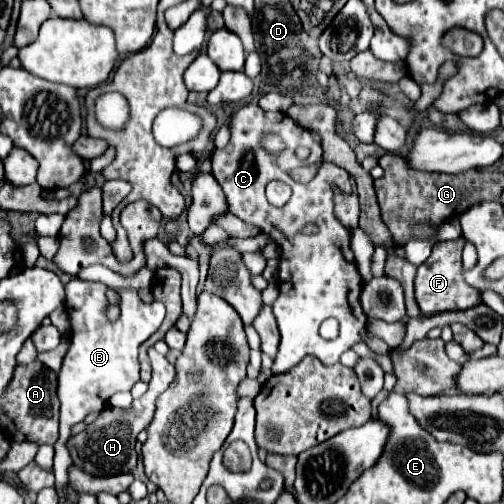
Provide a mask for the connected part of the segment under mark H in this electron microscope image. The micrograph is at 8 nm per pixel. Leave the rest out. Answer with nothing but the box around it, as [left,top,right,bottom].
[69,347,176,476]

